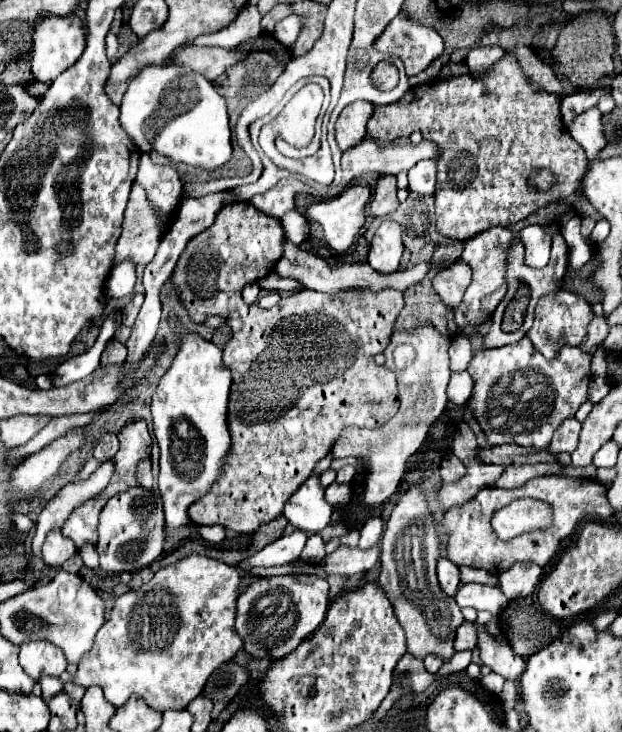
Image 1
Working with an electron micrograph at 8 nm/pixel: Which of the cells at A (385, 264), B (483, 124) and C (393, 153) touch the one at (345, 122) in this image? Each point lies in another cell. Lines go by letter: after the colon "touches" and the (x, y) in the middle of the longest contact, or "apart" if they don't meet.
A: apart
B: touches (368, 120)
C: touches (355, 143)

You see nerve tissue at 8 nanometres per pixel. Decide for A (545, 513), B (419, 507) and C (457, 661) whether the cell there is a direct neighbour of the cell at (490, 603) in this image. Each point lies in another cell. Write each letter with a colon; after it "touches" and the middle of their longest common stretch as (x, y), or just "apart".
A: apart
B: touches (456, 602)
C: apart

